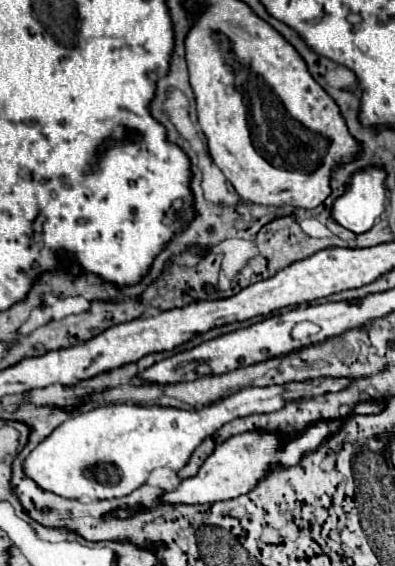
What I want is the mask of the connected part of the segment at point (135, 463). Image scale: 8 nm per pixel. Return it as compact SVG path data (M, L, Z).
M317 378L317 382L293 382L293 386L245 388L199 410L149 408L135 404L97 406L89 412L69 416L55 428L53 434L27 456L25 474L43 490L81 502L127 496L147 480L153 468L165 466L175 472L183 468L193 450L225 422L249 414L277 412L285 402L341 392L345 386L349 386L349 382L341 382L341 378Z

